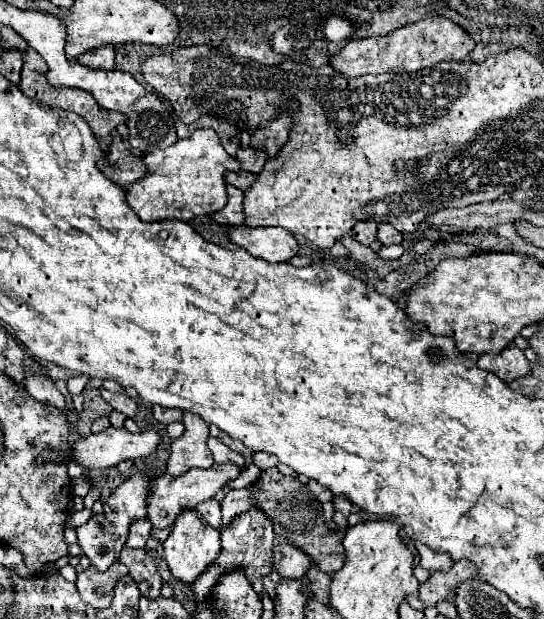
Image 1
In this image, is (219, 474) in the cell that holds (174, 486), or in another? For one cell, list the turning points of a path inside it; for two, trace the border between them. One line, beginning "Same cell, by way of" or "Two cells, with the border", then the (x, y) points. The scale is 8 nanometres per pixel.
Same cell, by way of (189, 492)

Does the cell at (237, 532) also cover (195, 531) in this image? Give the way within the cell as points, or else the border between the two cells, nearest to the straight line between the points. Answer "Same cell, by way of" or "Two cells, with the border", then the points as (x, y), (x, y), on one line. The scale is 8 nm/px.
Two cells, with the border (191, 586), (202, 573), (207, 572), (208, 567), (220, 556), (221, 541), (219, 530)

